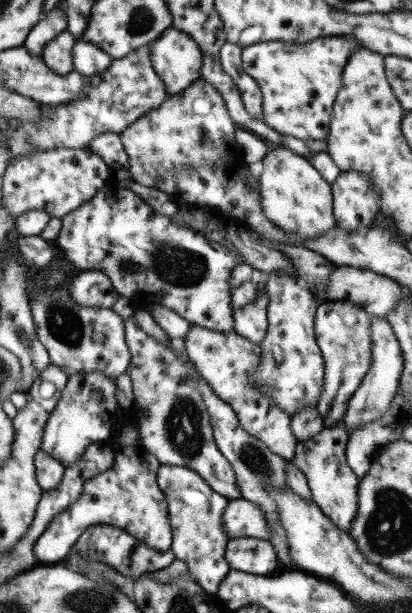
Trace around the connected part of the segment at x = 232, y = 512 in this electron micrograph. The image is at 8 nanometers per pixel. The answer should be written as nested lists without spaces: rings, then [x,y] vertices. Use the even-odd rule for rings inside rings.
[[[242,499],[230,500],[222,515],[222,528],[229,538],[256,537],[270,542],[270,528],[258,504]]]

